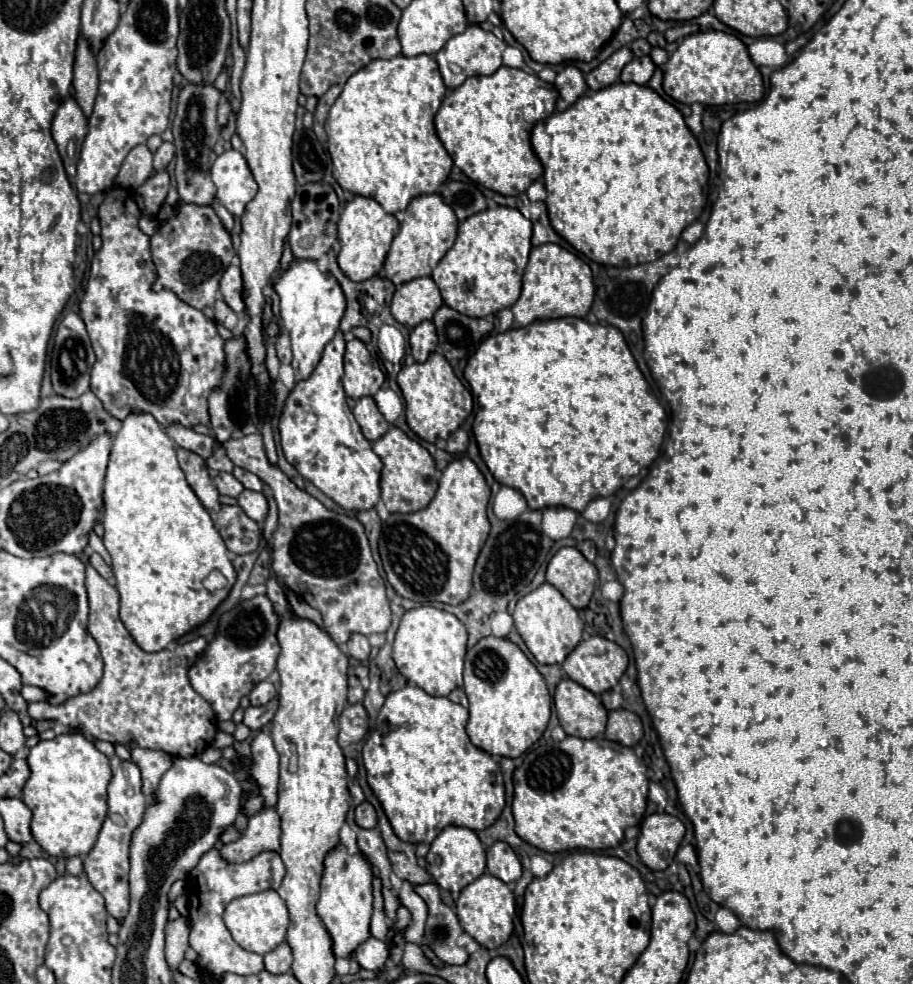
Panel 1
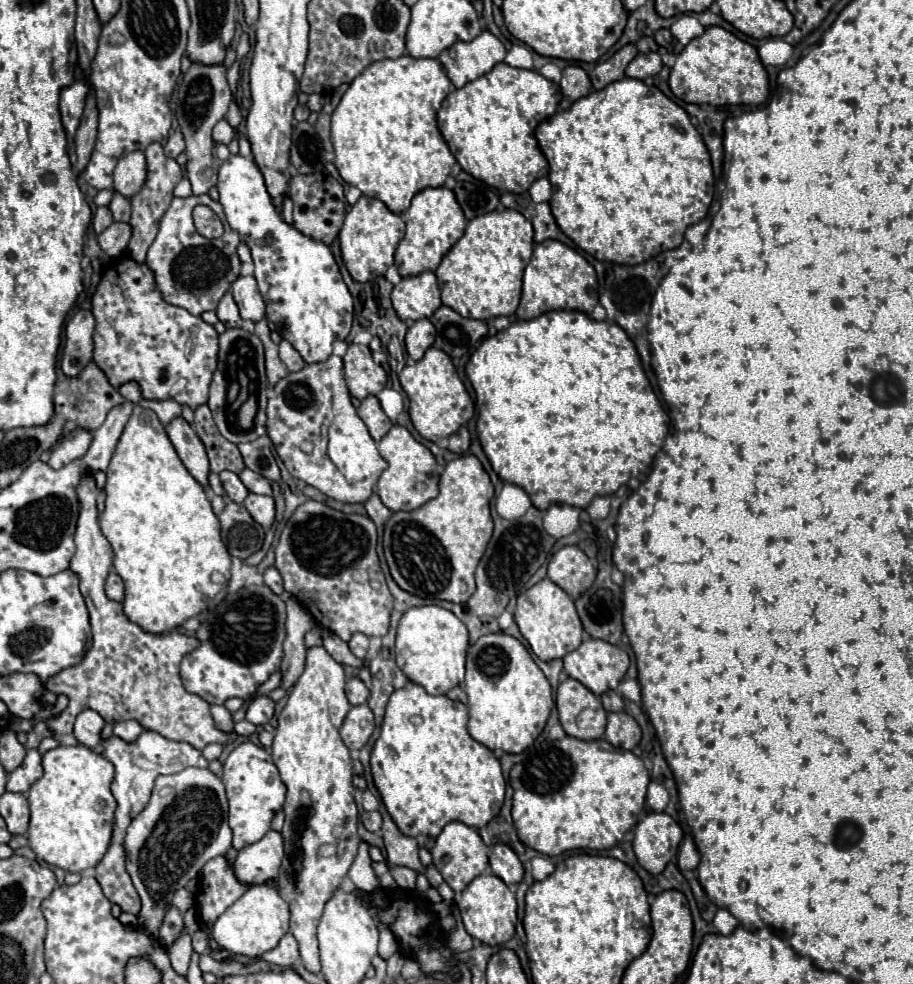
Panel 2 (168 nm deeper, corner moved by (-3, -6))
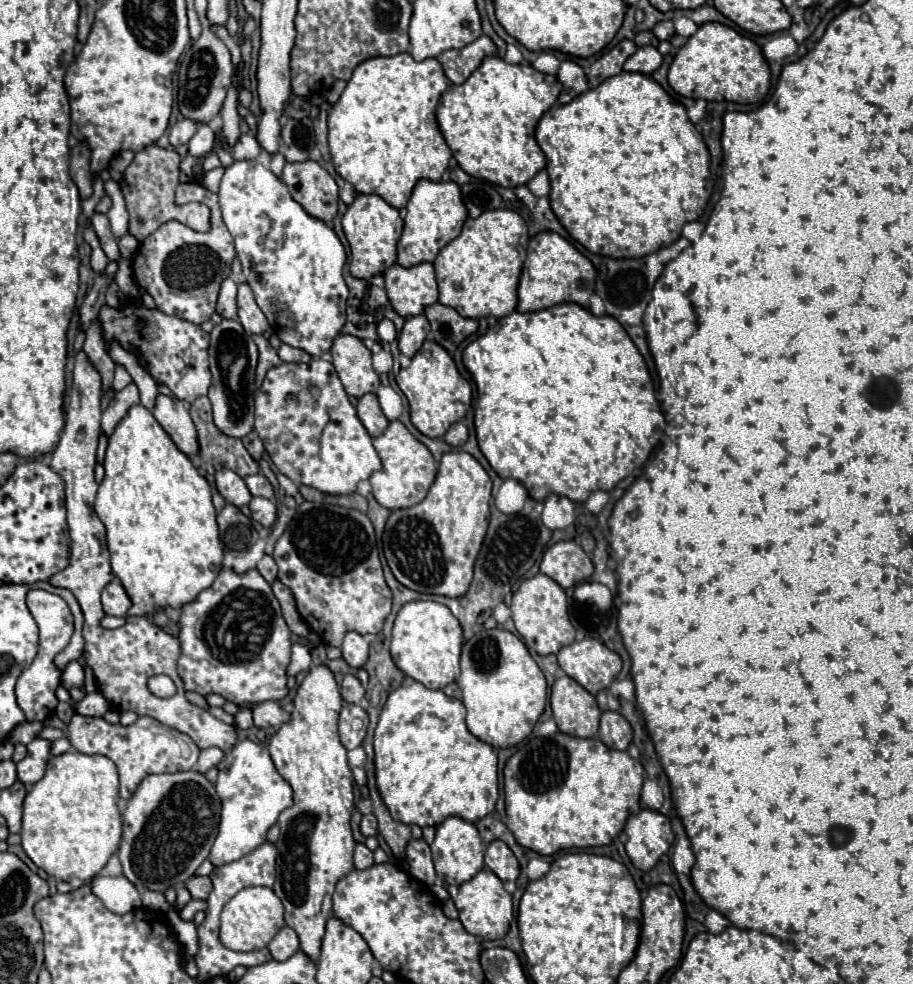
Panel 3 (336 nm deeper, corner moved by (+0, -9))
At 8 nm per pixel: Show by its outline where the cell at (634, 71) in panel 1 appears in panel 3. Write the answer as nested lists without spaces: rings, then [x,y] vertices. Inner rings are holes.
[[[643,46],[643,48],[637,48],[637,52],[633,56],[629,56],[623,70],[625,72],[639,72],[639,74],[649,76],[661,66],[661,62],[663,62],[663,56],[657,52],[657,48]]]

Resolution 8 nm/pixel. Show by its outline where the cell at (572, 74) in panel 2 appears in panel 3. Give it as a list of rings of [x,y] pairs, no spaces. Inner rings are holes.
[[[571,60],[561,62],[561,68],[559,68],[559,72],[557,72],[557,80],[561,80],[561,84],[563,84],[561,102],[573,100],[573,98],[577,98],[581,92],[587,92],[587,90],[589,90],[585,72],[581,70],[581,66],[577,66],[577,64],[571,62]]]

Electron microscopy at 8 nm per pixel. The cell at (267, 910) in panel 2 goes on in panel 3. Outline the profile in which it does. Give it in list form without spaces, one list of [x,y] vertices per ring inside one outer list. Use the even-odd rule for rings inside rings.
[[[253,886],[253,888],[243,888],[239,894],[235,894],[221,912],[221,930],[219,930],[219,940],[225,944],[229,950],[235,952],[253,952],[261,950],[273,940],[273,936],[285,926],[283,922],[283,904],[275,896],[271,888],[263,886]]]

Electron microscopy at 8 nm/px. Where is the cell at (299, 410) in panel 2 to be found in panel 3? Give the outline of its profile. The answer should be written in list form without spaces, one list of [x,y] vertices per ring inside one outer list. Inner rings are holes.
[[[311,358],[307,364],[279,364],[267,372],[255,398],[255,432],[281,474],[325,494],[353,494],[361,480],[369,480],[373,472],[381,470],[371,436],[359,422],[333,364],[321,358]]]

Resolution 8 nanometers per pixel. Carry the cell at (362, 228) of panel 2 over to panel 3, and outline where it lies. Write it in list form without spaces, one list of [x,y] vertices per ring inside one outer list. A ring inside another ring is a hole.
[[[359,194],[355,202],[347,208],[343,220],[343,232],[351,248],[351,274],[355,278],[369,278],[375,274],[383,274],[397,260],[397,242],[403,232],[403,220],[399,210],[389,206],[377,194]]]

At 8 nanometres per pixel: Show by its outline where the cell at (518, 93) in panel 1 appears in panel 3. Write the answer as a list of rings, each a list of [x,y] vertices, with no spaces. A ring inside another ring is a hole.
[[[487,56],[483,64],[467,78],[467,82],[459,86],[453,84],[443,92],[435,114],[441,134],[453,152],[453,158],[467,174],[505,188],[517,188],[521,184],[527,184],[537,172],[547,166],[547,158],[535,142],[535,126],[537,120],[541,120],[541,116],[557,102],[559,92],[561,82],[557,76],[541,74],[533,66],[507,64],[499,56]]]

